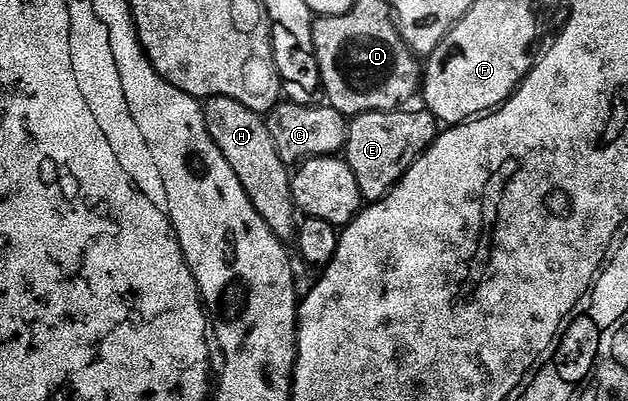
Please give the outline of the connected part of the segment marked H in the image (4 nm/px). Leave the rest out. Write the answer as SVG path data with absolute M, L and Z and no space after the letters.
M224 96L210 97L203 104L203 113L209 138L213 138L217 150L225 154L225 162L233 166L233 174L237 174L237 182L241 182L245 194L249 194L257 214L276 237L290 239L297 224L297 209L291 196L292 173L289 166L281 162L281 154L277 154L266 119L260 113L249 110L249 106L241 106L241 102L233 102L233 98Z

